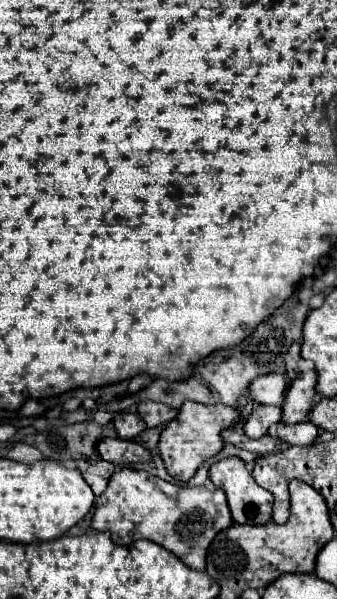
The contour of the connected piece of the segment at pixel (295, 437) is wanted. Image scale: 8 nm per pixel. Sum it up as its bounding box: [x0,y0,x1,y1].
[270,421,318,445]

